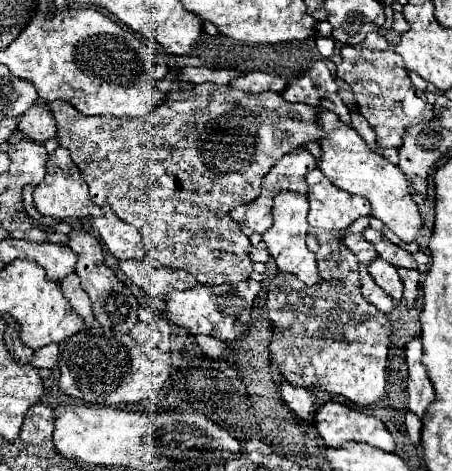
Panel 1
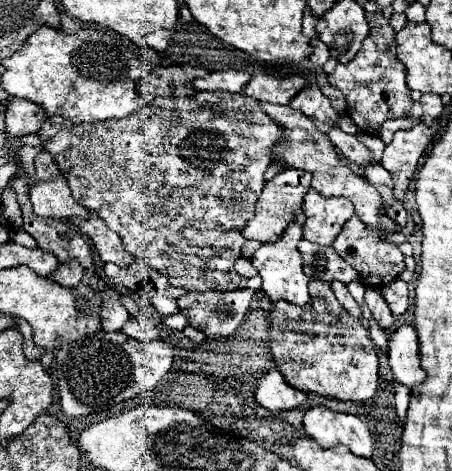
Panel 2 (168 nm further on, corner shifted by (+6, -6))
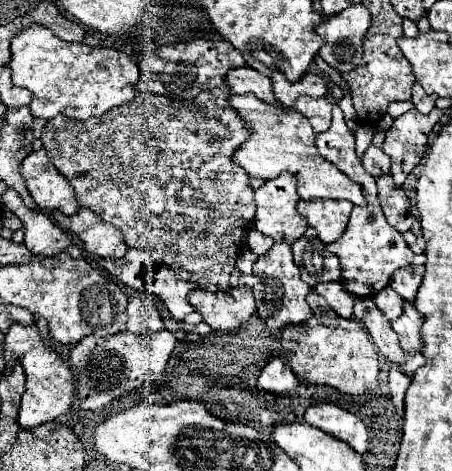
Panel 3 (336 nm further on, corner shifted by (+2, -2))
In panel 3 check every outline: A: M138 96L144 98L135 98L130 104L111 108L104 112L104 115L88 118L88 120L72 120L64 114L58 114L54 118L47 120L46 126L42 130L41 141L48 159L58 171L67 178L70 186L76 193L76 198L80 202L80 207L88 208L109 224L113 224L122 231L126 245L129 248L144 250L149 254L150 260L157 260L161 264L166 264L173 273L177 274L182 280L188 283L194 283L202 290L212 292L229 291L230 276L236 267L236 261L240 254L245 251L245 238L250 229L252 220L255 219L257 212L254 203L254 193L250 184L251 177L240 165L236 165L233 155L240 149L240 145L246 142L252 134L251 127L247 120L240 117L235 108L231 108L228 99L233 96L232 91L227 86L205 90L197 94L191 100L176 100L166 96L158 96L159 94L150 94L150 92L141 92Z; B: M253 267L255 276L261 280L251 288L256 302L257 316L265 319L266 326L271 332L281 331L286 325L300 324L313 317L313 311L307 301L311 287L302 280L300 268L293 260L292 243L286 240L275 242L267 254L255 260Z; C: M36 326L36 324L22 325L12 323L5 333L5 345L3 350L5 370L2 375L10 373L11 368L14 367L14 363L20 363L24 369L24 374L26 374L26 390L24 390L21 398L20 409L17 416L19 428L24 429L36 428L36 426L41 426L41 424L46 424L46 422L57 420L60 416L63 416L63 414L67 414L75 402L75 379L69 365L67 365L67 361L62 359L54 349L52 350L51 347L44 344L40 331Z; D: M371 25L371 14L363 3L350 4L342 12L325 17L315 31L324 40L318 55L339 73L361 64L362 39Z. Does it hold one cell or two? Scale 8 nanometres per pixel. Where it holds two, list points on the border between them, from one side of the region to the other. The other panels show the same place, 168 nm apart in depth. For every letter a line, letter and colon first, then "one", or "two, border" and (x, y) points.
A: one
B: one
C: one
D: one

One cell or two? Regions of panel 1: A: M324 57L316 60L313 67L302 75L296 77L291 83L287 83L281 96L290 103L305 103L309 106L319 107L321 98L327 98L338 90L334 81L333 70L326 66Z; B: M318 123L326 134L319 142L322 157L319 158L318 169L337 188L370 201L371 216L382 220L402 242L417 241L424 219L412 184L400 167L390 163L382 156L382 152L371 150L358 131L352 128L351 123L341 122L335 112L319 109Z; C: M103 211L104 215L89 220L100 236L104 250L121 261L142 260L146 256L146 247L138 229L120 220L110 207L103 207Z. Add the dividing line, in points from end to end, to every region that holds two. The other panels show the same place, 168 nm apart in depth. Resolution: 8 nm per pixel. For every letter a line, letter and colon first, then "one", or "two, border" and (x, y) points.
A: one
B: one
C: one

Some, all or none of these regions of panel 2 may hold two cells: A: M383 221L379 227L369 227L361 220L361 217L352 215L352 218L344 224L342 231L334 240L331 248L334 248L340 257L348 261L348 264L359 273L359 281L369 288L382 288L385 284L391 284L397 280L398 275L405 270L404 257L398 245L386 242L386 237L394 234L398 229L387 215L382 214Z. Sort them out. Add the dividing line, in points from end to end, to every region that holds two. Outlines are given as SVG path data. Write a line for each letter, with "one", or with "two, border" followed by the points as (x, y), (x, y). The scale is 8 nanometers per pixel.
A: one

